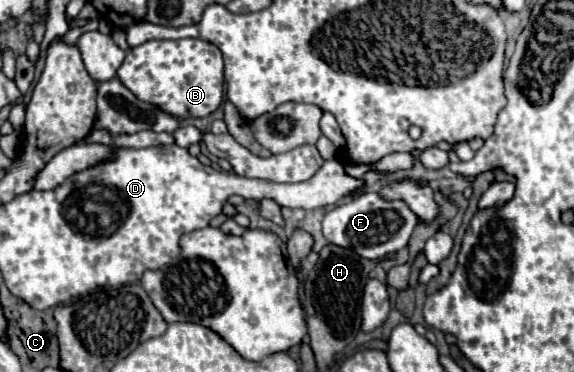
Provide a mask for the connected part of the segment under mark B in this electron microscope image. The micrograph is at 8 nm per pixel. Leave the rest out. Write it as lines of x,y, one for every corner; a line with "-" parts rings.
199,38
151,40
127,52
117,78
139,100
179,116
179,120
205,118
223,102
223,58
221,50

